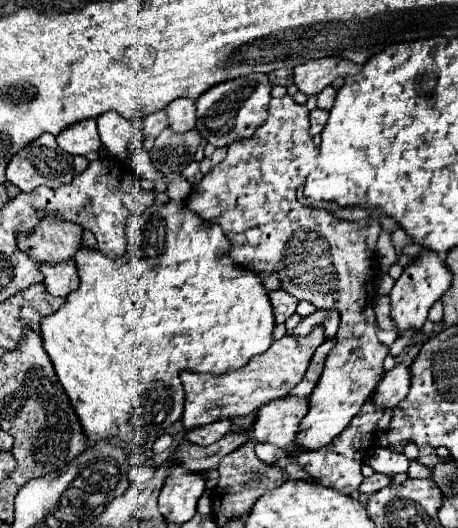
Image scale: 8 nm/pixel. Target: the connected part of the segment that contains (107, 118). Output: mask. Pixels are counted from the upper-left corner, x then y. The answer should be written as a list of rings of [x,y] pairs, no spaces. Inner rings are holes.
[[[106,112],[96,118],[98,134],[104,148],[118,158],[128,156],[128,142],[132,140],[132,122],[116,112]]]

